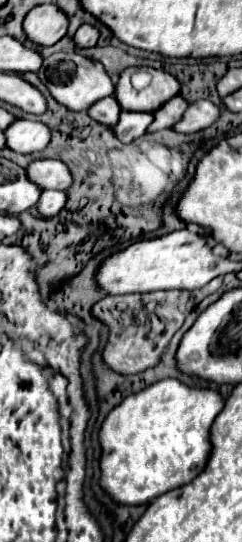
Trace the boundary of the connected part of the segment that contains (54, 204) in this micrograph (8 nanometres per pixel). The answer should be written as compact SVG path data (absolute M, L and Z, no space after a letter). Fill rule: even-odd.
M48 189L48 191L44 191L38 209L40 209L42 217L54 217L66 207L66 201L68 201L68 193L66 191Z

